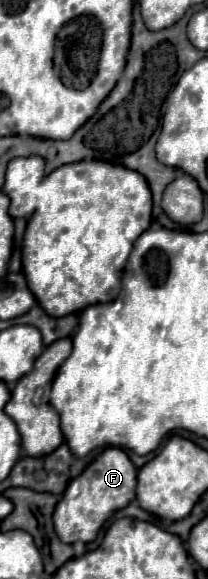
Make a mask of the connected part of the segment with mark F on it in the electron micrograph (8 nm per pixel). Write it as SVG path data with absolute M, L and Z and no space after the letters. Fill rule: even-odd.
M108 446L78 478L70 480L64 496L60 498L54 510L56 534L66 544L72 544L76 540L92 542L98 536L102 524L108 520L108 516L114 510L130 504L130 500L134 500L136 496L134 488L136 488L136 468L132 466L128 454L122 448Z

